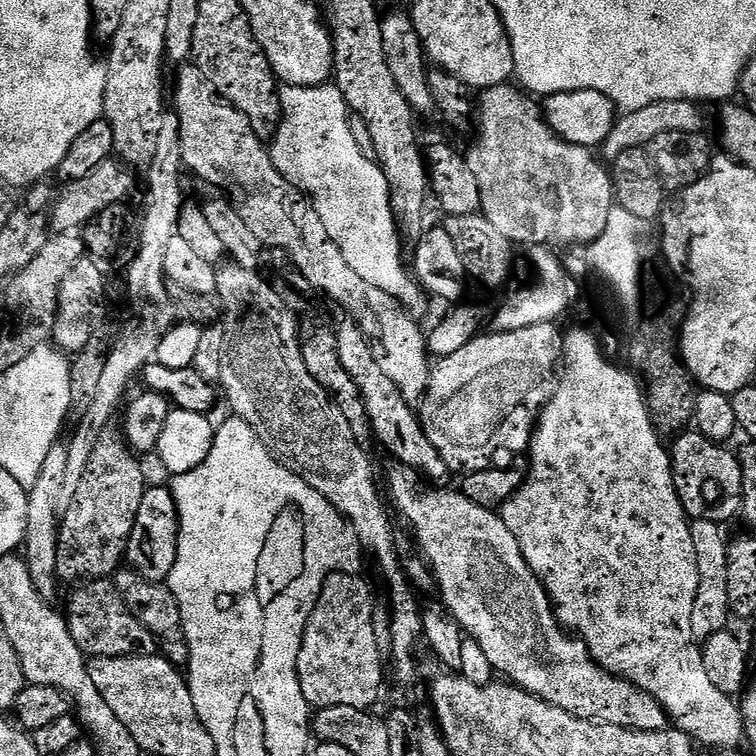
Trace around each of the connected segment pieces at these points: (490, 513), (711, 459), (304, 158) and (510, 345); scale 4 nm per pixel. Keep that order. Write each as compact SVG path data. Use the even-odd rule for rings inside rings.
M396 466L388 476L388 488L396 508L408 519L412 527L414 544L422 553L428 567L436 577L439 595L444 595L442 604L452 613L454 619L490 660L490 666L501 677L521 687L531 696L545 700L547 704L566 710L571 716L590 720L598 724L631 728L633 732L658 732L669 727L668 714L649 692L631 684L628 680L606 671L593 660L583 640L573 638L556 619L556 613L540 580L528 569L522 550L510 534L503 515L491 508L470 502L463 491L435 492L432 488L419 488L411 480L409 469Z
M692 430L677 435L670 444L672 477L676 493L684 511L692 520L725 522L741 515L744 499L744 475L740 457L735 451L727 452L715 440L698 438Z
M329 82L315 84L312 88L284 86L279 89L279 94L282 115L270 144L274 166L310 201L315 214L322 220L326 233L346 258L347 265L359 277L392 295L413 319L423 321L423 316L428 312L429 297L414 279L413 273L404 269L404 260L400 257L402 241L391 210L391 194L388 192L386 178L375 159L367 151L364 153L360 149L360 144L352 133L352 124L348 121L350 111L342 93L335 83Z
M549 323L526 326L522 329L510 329L505 332L488 330L488 333L485 331L483 334L475 336L470 342L466 342L466 346L462 346L462 350L454 350L454 354L439 357L431 369L428 390L418 408L418 417L421 426L424 428L426 438L428 438L432 444L436 441L436 438L438 438L438 440L444 440L444 438L452 440L452 430L454 430L454 440L456 440L456 442L466 444L466 446L470 446L470 448L482 448L484 442L490 438L490 434L496 430L496 426L498 426L510 412L514 412L522 402L526 402L526 400L528 400L528 416L533 416L535 419L530 420L530 430L535 432L536 421L540 419L540 413L544 411L544 407L552 400L552 395L556 393L558 387L558 369L561 367L564 354L564 336L562 332L559 332L556 328L558 327L555 323Z

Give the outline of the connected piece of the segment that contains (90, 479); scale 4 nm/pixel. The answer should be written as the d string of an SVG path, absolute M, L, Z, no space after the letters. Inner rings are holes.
M110 426L98 438L98 446L94 446L94 454L90 454L86 474L82 474L82 482L78 482L72 506L62 512L58 542L61 581L103 580L121 567L128 551L128 539L138 518L138 506L142 506L142 498L146 494L144 472L136 459L137 453L119 427Z

